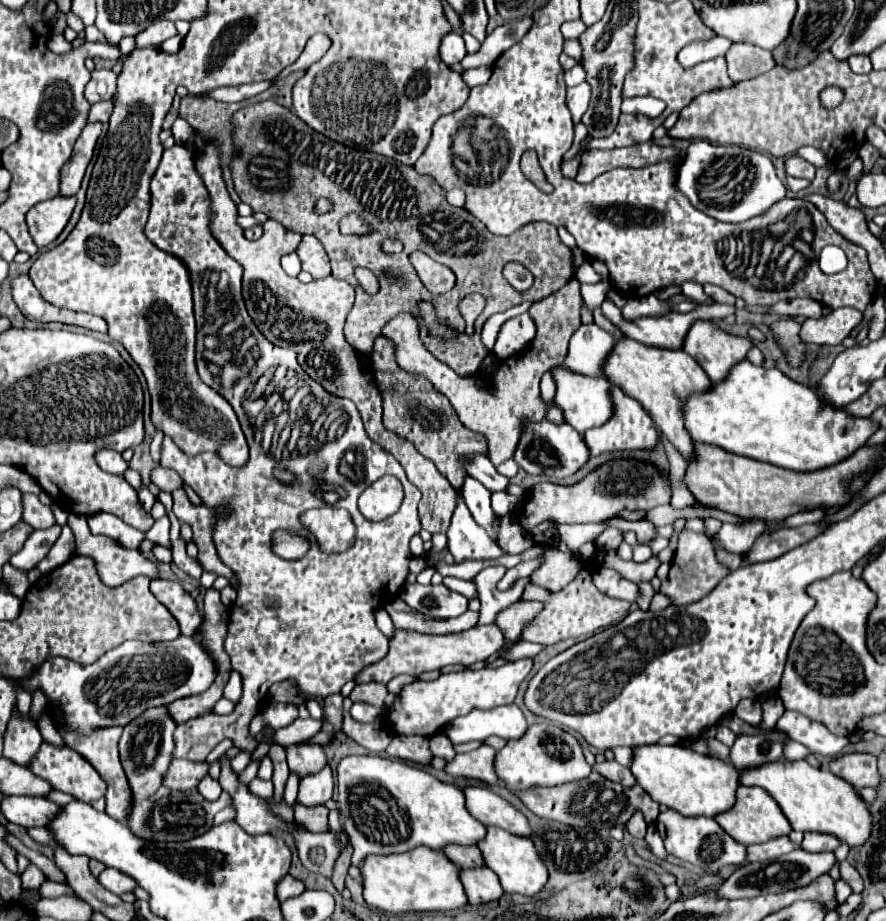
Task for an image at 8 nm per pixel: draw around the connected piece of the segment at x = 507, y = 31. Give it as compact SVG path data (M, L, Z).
M531 16L519 20L519 22L505 22L503 26L495 28L485 42L481 44L481 50L475 54L467 54L461 60L461 66L467 68L479 68L479 66L491 66L507 48L511 48L515 42L519 42L525 32L531 28Z

